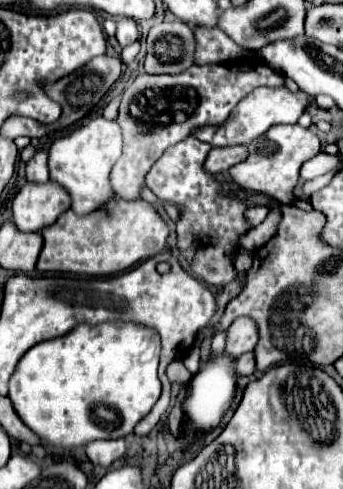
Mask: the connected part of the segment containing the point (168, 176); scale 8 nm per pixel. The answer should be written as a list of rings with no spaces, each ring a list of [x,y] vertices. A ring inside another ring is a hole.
[[[195,137],[179,141],[157,159],[147,173],[145,183],[161,201],[169,201],[177,207],[177,249],[189,263],[193,275],[209,285],[227,285],[237,277],[235,255],[239,249],[239,239],[251,229],[251,223],[245,217],[249,207],[239,197],[225,195],[223,185],[209,171],[205,171],[203,165],[209,149],[209,143]]]

